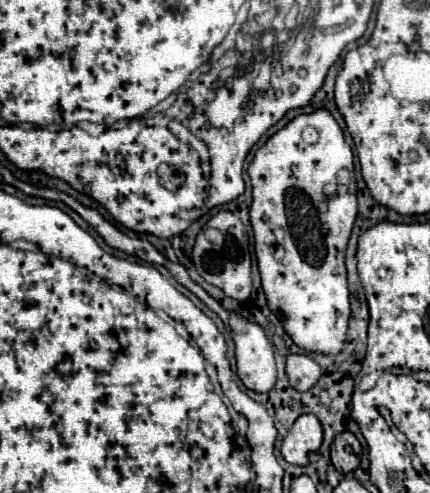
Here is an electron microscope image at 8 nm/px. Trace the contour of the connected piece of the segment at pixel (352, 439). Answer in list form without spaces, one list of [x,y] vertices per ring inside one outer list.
[[[342,432],[332,442],[332,464],[338,472],[350,474],[360,464],[360,442],[352,432]]]

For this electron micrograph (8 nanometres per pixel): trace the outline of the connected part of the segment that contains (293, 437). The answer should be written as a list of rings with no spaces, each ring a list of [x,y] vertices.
[[[314,414],[300,416],[282,442],[282,456],[288,464],[306,466],[308,456],[318,452],[322,444],[322,426]]]

